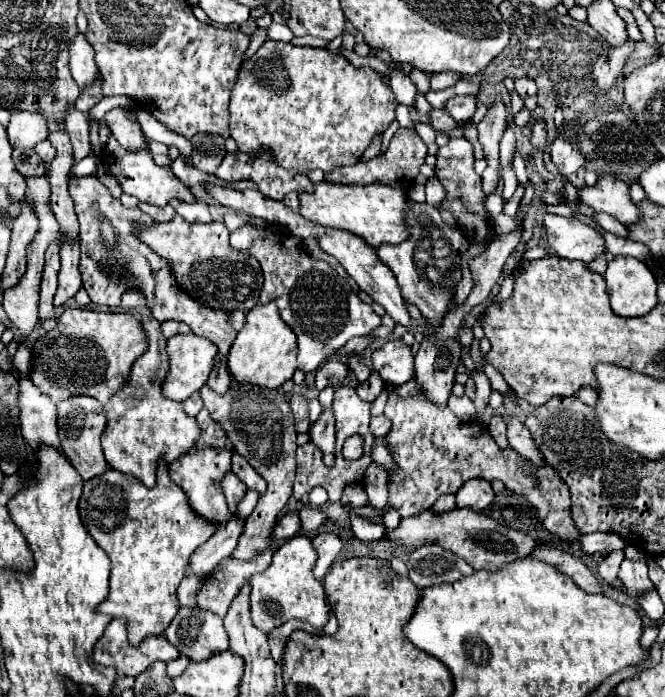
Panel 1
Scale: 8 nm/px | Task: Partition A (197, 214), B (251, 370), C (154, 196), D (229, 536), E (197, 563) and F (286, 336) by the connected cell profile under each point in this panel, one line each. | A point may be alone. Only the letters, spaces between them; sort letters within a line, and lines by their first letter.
A
B F
C
D E

